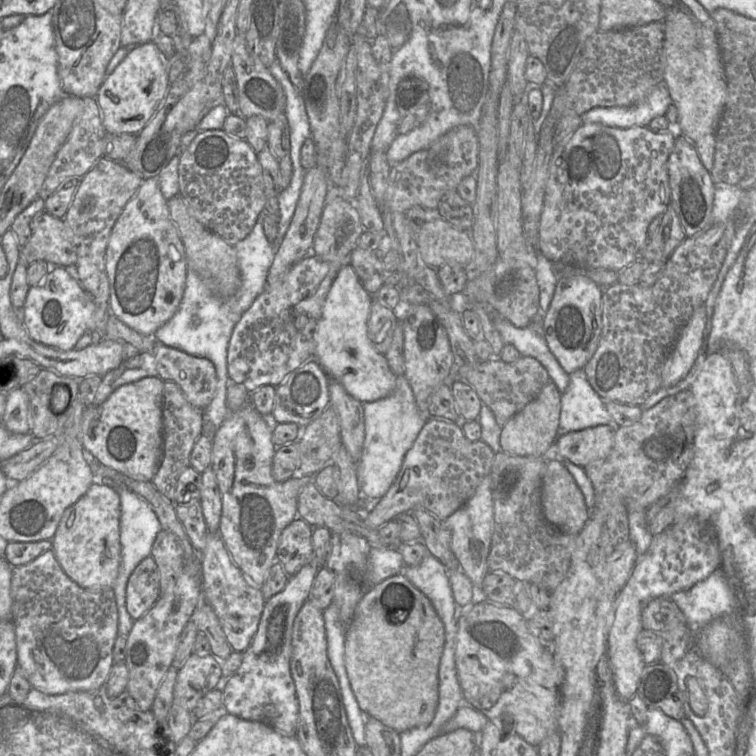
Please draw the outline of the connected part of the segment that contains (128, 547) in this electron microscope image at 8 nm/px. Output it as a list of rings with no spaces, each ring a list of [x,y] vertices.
[[[96,479],[112,487],[120,496],[120,545],[121,562],[118,576],[113,584],[113,591],[118,611],[118,634],[127,637],[131,631],[134,620],[126,608],[126,586],[128,579],[137,565],[149,555],[151,556],[152,545],[158,532],[162,529],[158,517],[151,505],[143,498],[129,490],[122,482],[122,479]]]

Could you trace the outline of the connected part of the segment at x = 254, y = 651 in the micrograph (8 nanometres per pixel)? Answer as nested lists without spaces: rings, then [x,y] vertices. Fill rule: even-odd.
[[[316,560],[303,566],[297,573],[288,577],[285,587],[280,592],[265,601],[258,629],[249,647],[242,652],[241,665],[221,684],[225,712],[244,720],[264,723],[284,736],[296,736],[298,700],[290,672],[292,630],[297,613],[310,596],[311,587],[320,566],[322,565]]]

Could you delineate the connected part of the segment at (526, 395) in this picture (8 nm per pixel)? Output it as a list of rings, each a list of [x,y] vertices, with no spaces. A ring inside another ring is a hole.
[[[521,356],[511,363],[493,357],[487,361],[477,361],[472,366],[457,368],[457,373],[459,379],[468,382],[474,388],[482,403],[492,411],[500,427],[535,399],[543,387],[551,381],[545,367],[530,356]]]

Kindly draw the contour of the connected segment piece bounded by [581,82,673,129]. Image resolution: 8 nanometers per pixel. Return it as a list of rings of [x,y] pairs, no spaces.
[[[664,82],[640,103],[630,107],[594,107],[582,116],[582,123],[601,123],[616,128],[648,127],[650,121],[665,115],[672,99]]]

